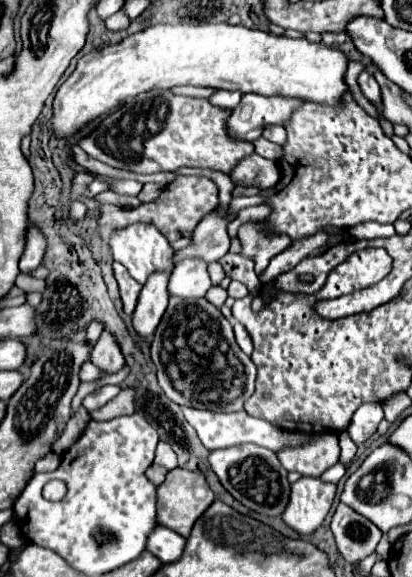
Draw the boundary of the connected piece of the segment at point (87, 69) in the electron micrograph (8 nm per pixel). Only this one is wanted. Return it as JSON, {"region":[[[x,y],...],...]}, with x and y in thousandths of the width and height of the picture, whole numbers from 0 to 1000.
{"region":[[[383,42],[383,45],[364,45],[345,55],[330,55],[286,76],[204,94],[189,104],[180,125],[165,132],[165,139],[136,159],[126,222],[150,239],[170,239],[189,222],[209,218],[209,211],[223,211],[238,201],[262,201],[267,194],[286,191],[296,184],[296,177],[316,166],[330,166],[330,163],[369,156],[369,153],[417,153],[417,149],[442,149],[442,146],[578,156],[587,163],[617,159],[617,163],[636,163],[636,166],[699,166],[699,170],[728,170],[738,177],[820,184],[820,180],[830,180],[830,166],[845,159],[835,128],[840,128],[840,97],[820,83],[791,80],[782,73],[665,62],[655,55],[592,49],[587,42],[578,42],[578,45],[563,45],[563,42],[490,42],[490,45]]]}

